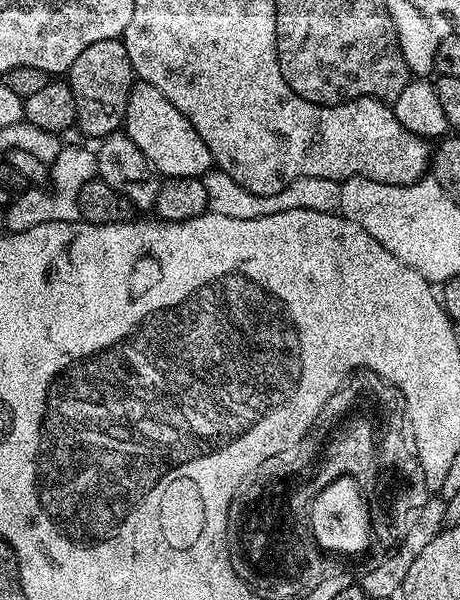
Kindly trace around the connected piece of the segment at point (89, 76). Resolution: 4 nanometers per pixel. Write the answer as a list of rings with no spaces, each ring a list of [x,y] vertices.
[[[97,40],[97,44],[89,44],[89,48],[73,60],[65,78],[73,88],[73,100],[77,100],[77,130],[94,140],[102,140],[124,125],[133,71],[122,40]]]

